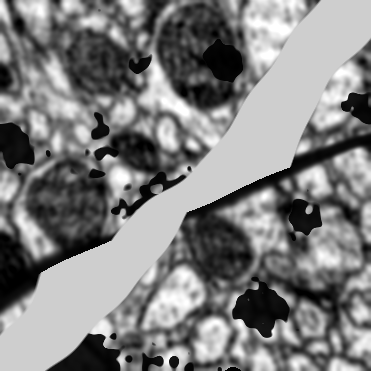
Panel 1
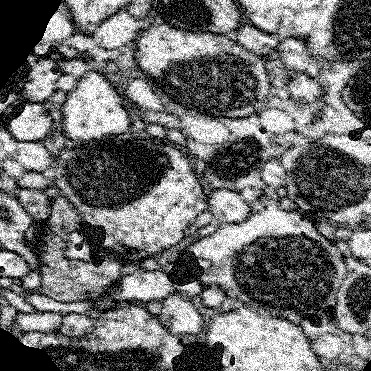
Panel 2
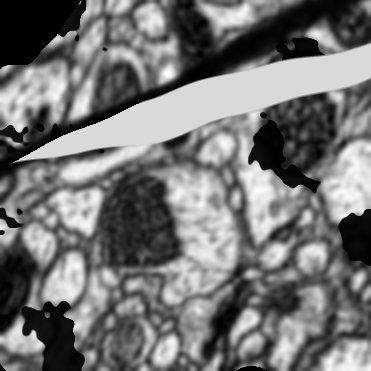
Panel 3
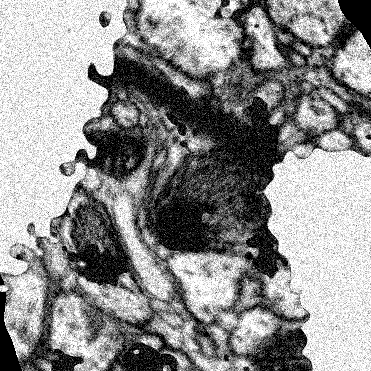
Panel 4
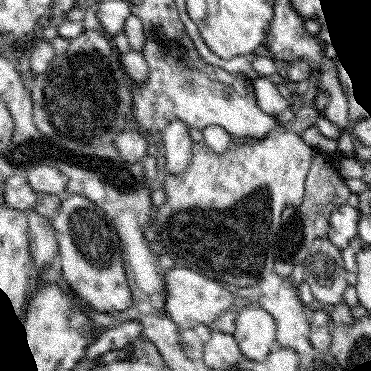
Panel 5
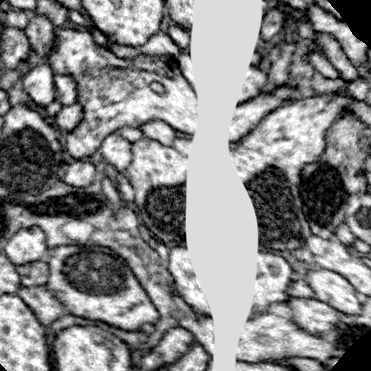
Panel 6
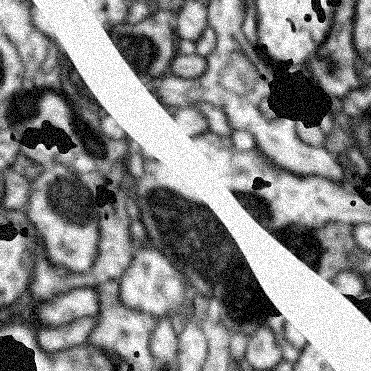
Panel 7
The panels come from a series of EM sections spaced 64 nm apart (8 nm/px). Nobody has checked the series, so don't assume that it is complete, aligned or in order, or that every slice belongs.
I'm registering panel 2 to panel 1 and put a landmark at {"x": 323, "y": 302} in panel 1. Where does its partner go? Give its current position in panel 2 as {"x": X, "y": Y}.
{"x": 24, "y": 238}

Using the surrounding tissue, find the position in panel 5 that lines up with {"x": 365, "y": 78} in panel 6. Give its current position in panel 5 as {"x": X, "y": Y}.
{"x": 350, "y": 145}

